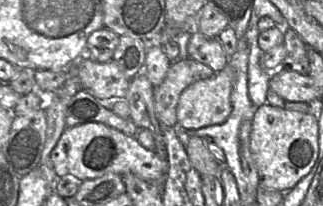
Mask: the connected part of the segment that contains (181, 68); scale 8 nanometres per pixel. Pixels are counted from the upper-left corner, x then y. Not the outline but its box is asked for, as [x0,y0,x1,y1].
[154,58,215,124]

